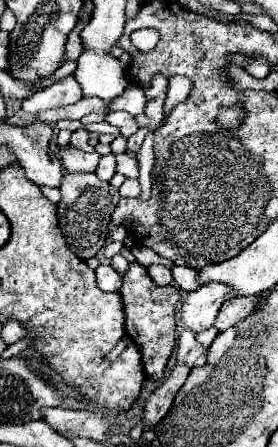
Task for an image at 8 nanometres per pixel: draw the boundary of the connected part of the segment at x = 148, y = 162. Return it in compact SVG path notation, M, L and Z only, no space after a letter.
M148 131L142 147L140 147L140 153L138 153L138 163L140 163L140 175L138 175L138 181L142 185L142 195L140 199L148 197L150 193L150 171L154 167L154 153L152 153L152 147L154 147L154 131Z

